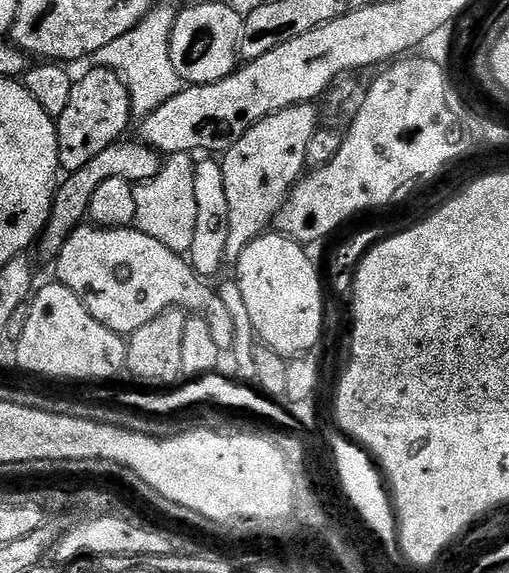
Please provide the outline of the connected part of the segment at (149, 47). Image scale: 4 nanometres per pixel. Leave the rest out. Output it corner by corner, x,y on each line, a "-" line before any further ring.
149,16
140,21
128,34
118,36
106,48
98,48
90,59
97,70
113,70
128,86
128,95
132,101
132,112
142,120
150,112
162,108
168,100
178,96
185,83
174,69
174,60
170,60
170,36
172,35
172,18
155,18

